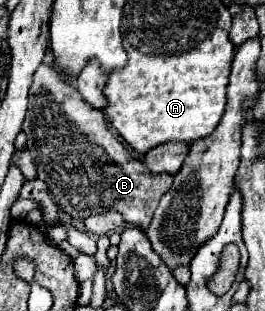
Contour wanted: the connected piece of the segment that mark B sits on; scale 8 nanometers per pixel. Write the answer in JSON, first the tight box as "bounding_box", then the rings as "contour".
{"bounding_box":[22,65,172,229],"contour":[[[40,65],[30,87],[28,115],[22,131],[28,137],[28,151],[34,157],[38,179],[48,185],[50,195],[62,213],[82,223],[96,211],[118,211],[126,223],[148,229],[152,213],[162,195],[172,185],[172,175],[150,173],[140,161],[130,157],[126,145],[110,131],[104,113],[90,107],[80,91],[60,79],[50,65]]]}

